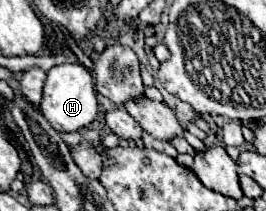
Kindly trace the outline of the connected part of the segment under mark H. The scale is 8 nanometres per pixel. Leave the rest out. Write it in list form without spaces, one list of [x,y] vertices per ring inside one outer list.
[[[79,62],[53,66],[47,72],[43,100],[41,100],[41,114],[57,132],[77,132],[89,126],[99,114],[99,104],[97,104],[97,94],[95,94],[91,72]]]

